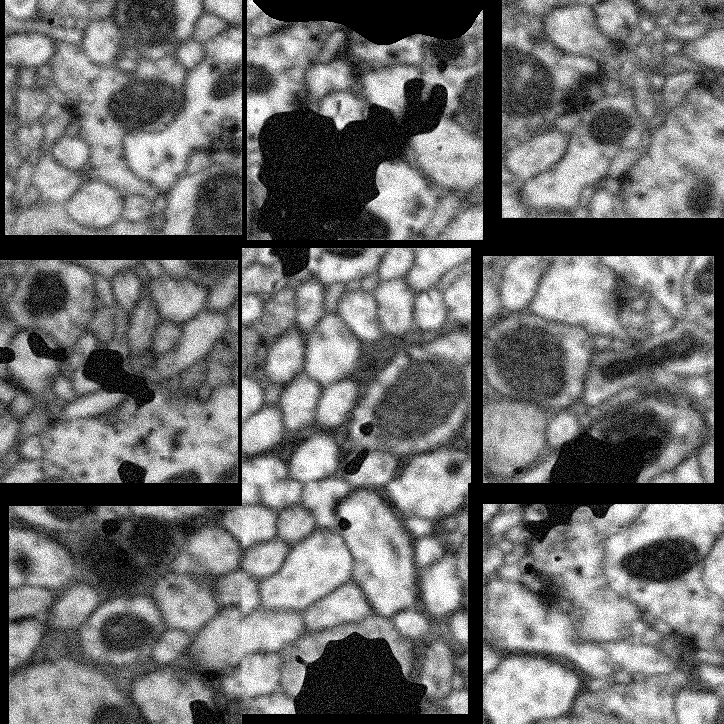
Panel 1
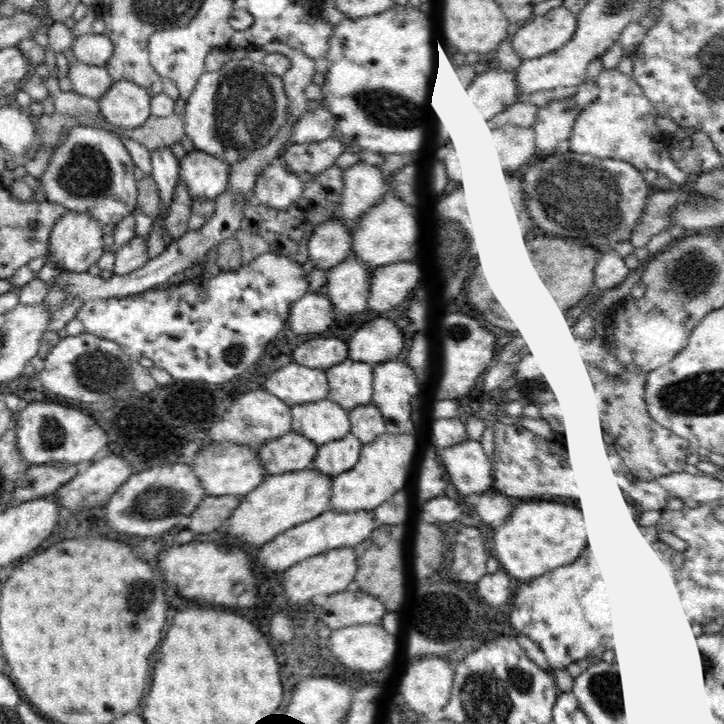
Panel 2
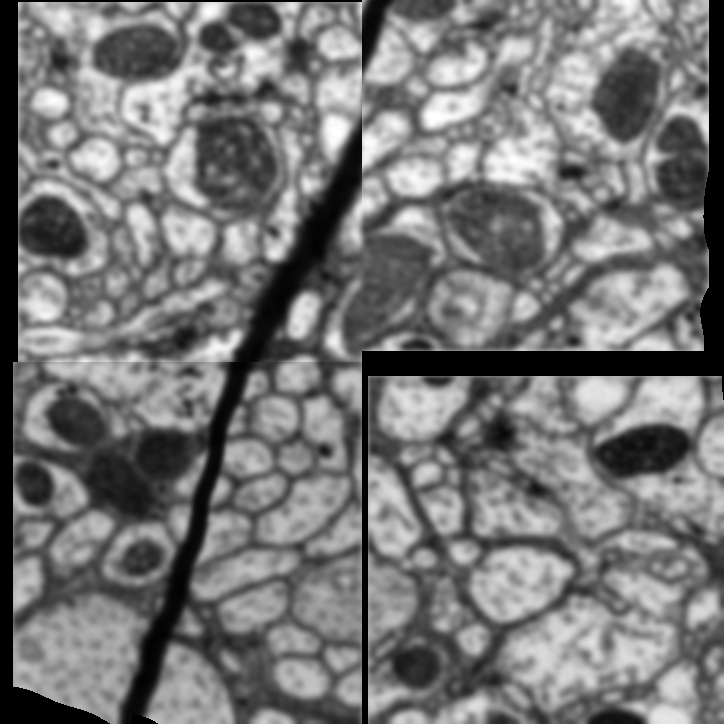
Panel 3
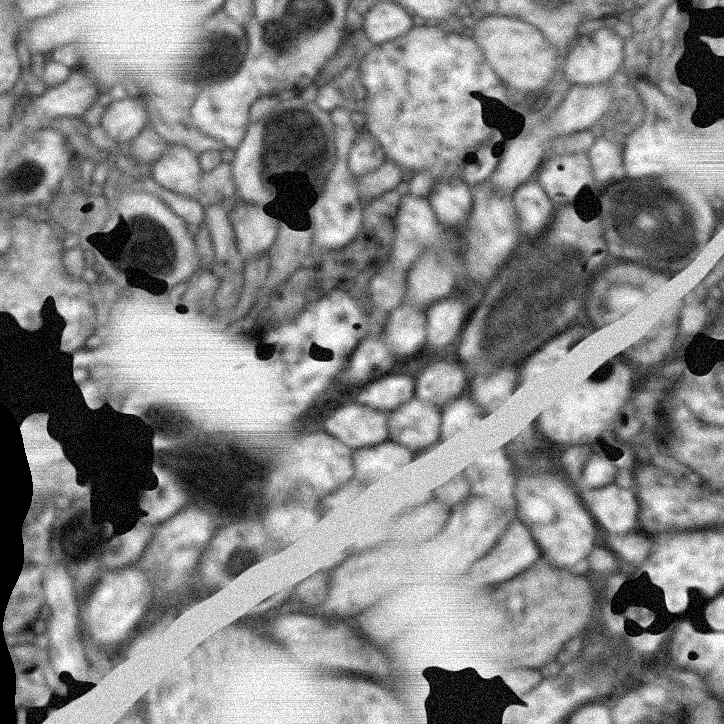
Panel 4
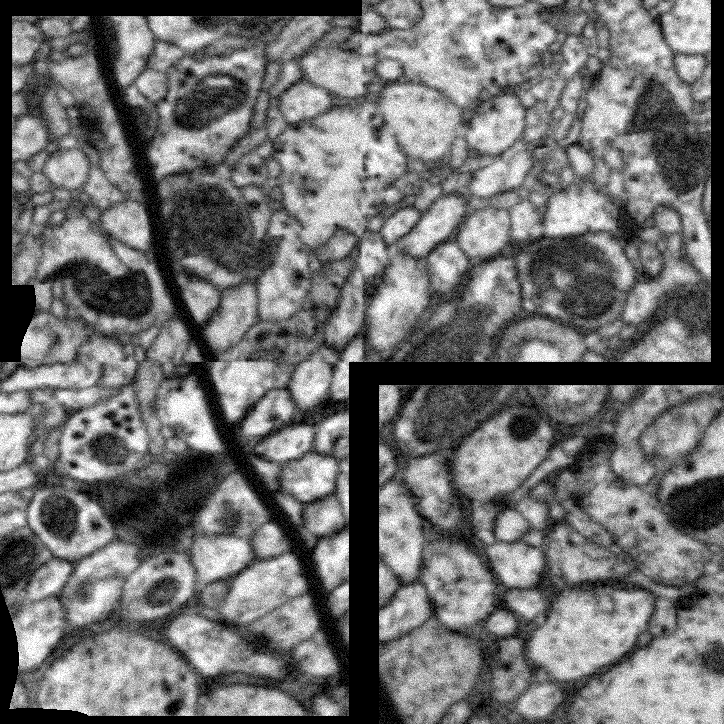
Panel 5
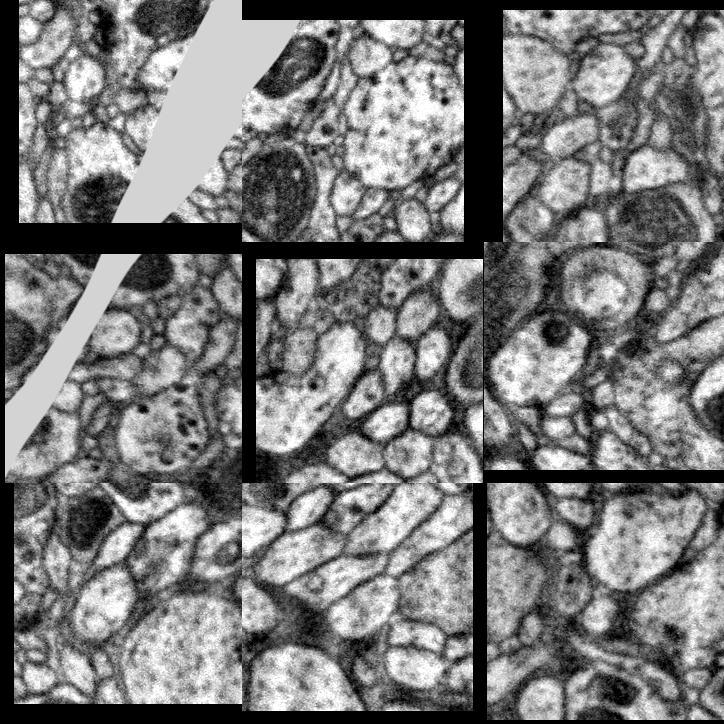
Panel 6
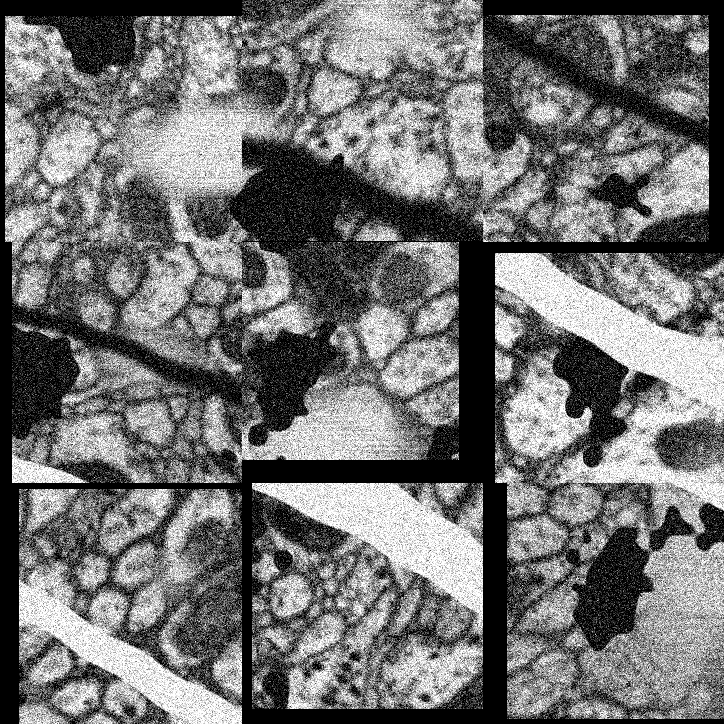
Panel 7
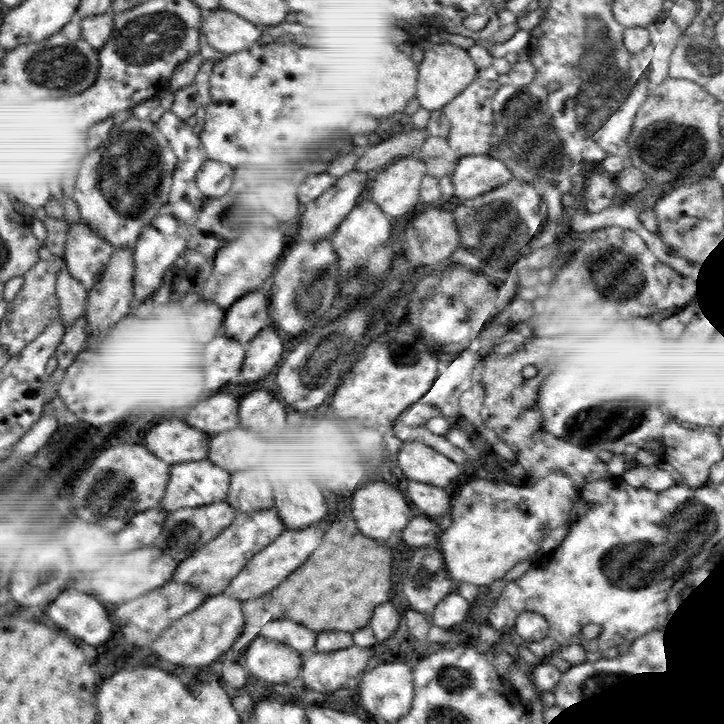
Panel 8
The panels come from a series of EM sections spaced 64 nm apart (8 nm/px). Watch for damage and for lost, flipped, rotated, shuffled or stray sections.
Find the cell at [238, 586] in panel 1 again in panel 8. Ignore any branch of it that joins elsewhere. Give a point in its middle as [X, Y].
[142, 533]

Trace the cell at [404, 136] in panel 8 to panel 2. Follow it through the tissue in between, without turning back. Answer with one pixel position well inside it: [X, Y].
[610, 7]

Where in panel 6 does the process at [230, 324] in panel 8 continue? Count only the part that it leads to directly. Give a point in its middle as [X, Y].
[419, 313]

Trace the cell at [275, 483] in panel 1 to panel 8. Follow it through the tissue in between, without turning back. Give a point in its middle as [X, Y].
[236, 450]

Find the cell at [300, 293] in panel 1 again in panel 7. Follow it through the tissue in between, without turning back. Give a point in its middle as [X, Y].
[143, 511]

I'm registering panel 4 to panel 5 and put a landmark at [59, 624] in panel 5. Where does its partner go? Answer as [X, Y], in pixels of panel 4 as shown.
[138, 598]

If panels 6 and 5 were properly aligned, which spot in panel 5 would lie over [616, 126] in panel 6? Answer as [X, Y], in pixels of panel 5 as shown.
[538, 170]

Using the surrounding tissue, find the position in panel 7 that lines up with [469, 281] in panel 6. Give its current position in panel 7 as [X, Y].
[199, 530]

